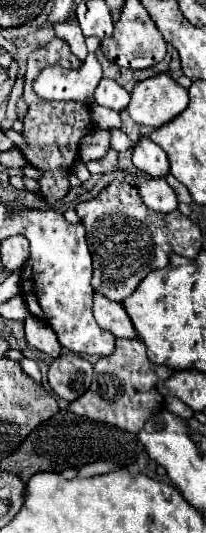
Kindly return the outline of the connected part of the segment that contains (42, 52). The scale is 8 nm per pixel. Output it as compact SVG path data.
M53 38L47 46L37 48L29 54L27 72L25 72L27 86L33 82L33 76L37 76L43 68L55 66L55 64L63 66L63 68L73 68L73 70L77 70L81 66L81 62L71 54L67 42L61 38Z

